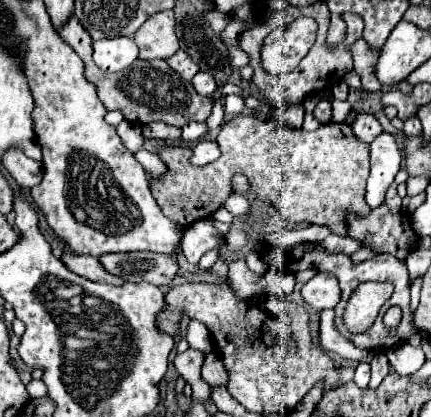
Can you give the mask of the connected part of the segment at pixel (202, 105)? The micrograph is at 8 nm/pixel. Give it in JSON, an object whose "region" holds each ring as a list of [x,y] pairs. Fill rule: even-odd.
{"region":[[[71,17],[71,23],[67,23],[67,31],[63,31],[61,37],[67,45],[73,47],[73,51],[85,63],[85,77],[97,87],[97,95],[107,111],[121,111],[123,117],[131,123],[145,125],[151,121],[163,121],[175,127],[183,127],[189,121],[205,121],[211,115],[211,99],[195,95],[193,85],[181,79],[179,73],[171,71],[171,67],[165,61],[137,59],[129,69],[121,73],[103,73],[95,67],[91,59],[91,37],[87,35],[87,31],[83,31],[81,23],[75,17]]]}

